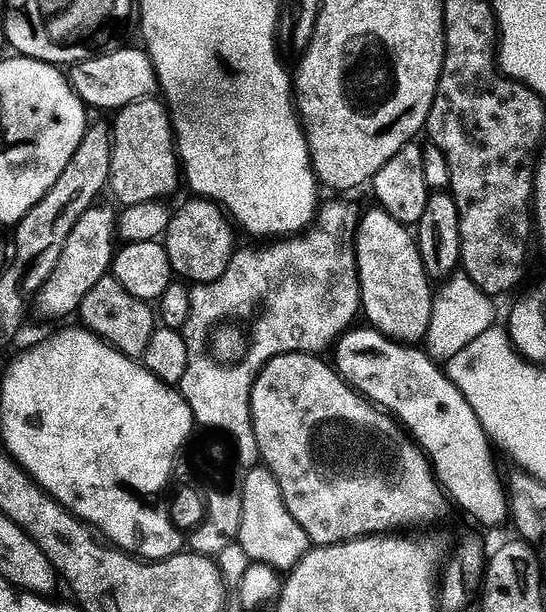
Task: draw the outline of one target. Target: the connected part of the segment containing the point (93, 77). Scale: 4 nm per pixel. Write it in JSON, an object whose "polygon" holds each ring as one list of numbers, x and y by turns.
{"polygon":[[141,46,122,47,119,51,109,51,83,58,69,68,70,84,74,86,75,93,81,97,87,108,94,110,95,107,98,111,117,113,136,101,159,94,158,74,149,55]]}

